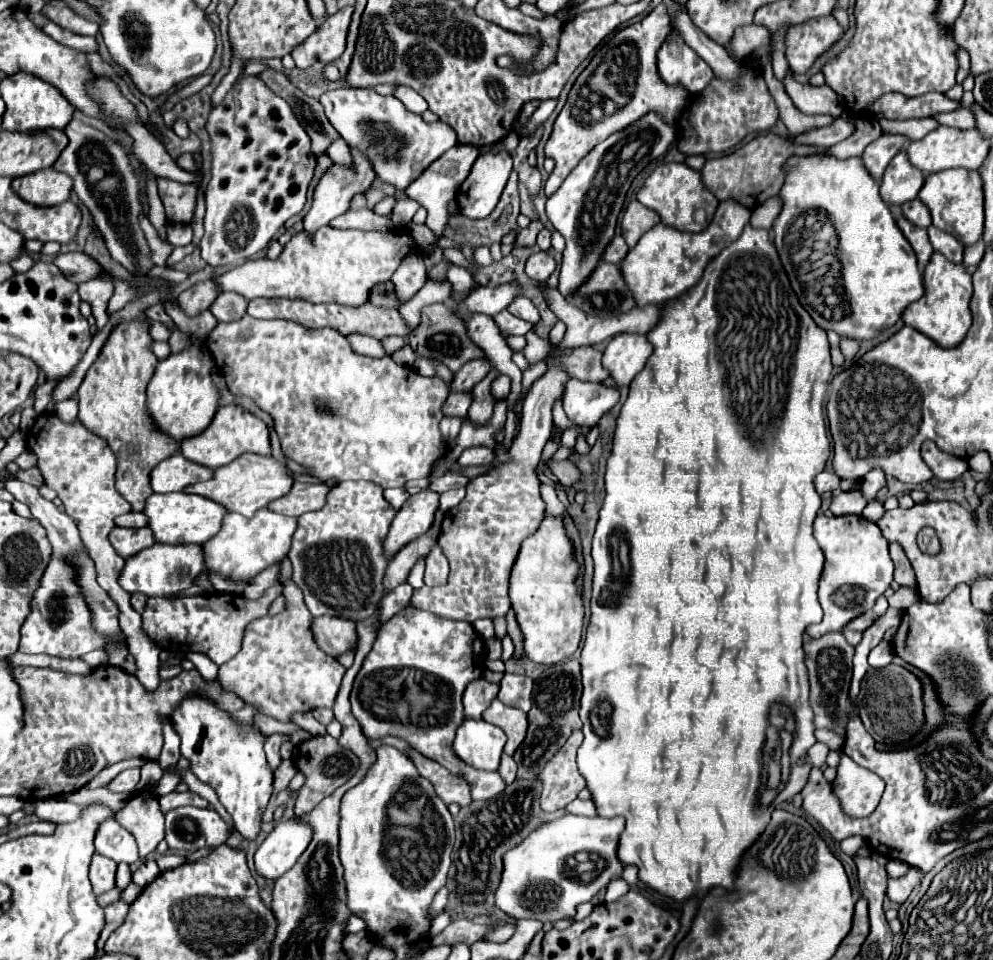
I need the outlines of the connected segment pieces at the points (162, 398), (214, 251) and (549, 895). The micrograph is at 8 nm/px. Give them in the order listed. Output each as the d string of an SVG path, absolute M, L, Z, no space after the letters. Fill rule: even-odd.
M192 344L182 352L170 354L166 360L158 362L154 378L148 384L148 410L156 420L158 428L176 440L186 436L196 436L212 422L216 410L220 408L220 390L214 386L210 370L214 358L204 346Z
M242 76L232 86L224 102L212 110L206 130L212 138L212 180L206 190L206 232L200 250L206 264L220 268L248 260L264 250L284 222L302 212L308 184L314 176L316 156L310 150L308 134L296 120L290 106L268 90L258 76Z
M564 814L562 818L544 822L536 830L532 830L518 846L510 848L504 854L504 872L500 886L494 896L494 906L504 912L512 920L522 920L522 918L534 918L542 924L552 922L556 924L558 920L574 920L576 908L584 902L590 902L600 888L608 886L610 880L620 876L622 864L616 856L616 846L618 846L618 836L620 836L620 818L586 818L586 816L574 816L574 814Z

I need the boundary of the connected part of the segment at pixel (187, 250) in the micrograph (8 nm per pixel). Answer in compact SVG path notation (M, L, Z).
M192 243L188 244L188 246L175 247L174 251L167 260L167 267L171 268L177 262L183 260L188 254L191 254L195 248L196 247Z

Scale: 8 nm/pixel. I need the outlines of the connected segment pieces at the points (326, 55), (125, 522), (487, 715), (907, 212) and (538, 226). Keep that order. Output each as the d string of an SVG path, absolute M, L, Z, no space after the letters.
M344 6L330 18L326 18L320 28L306 38L300 46L292 50L292 58L298 68L310 68L316 62L330 64L338 60L346 48L346 36L348 36L348 26L352 20L354 6Z
M128 512L116 518L116 526L126 526L126 528L144 528L148 526L148 516L144 512Z
M498 698L484 710L484 716L482 716L486 722L490 724L496 724L498 728L502 728L508 736L508 742L504 746L504 752L506 754L514 754L516 748L524 742L524 736L526 736L526 728L528 728L528 720L526 720L526 712L518 710L518 708L512 708L512 706L506 706L502 704Z
M914 198L914 200L910 200L910 202L904 202L904 204L900 206L900 210L902 210L902 214L904 214L910 222L914 222L916 226L928 228L928 226L932 224L930 210L928 210L928 206L926 206L920 198Z
M538 220L530 222L528 228L520 230L520 234L518 234L518 238L516 238L516 246L534 246L534 244L536 244L536 236L538 236L538 232L540 232L542 228L544 228L542 222L538 222Z

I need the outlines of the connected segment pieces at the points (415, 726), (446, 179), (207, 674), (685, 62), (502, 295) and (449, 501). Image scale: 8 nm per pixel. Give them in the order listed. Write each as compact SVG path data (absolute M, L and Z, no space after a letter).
M408 604L404 610L400 610L386 626L380 628L376 634L374 646L370 654L366 656L360 672L354 678L354 688L350 692L352 702L352 714L362 726L362 734L370 740L380 740L382 736L396 736L400 740L406 740L412 748L416 748L426 758L436 760L444 768L448 768L452 774L464 778L470 784L472 800L486 800L500 794L506 784L502 782L498 772L488 770L476 770L468 766L464 760L458 758L458 754L452 748L454 736L458 726L464 722L464 708L462 708L462 694L466 686L482 676L482 638L474 634L474 628L470 622L458 622L448 620L442 616L436 616L428 610L414 608Z
M454 146L450 148L446 154L442 154L436 162L432 162L406 190L404 194L410 200L416 200L420 206L424 206L428 210L428 220L426 226L434 232L436 238L440 238L446 230L446 222L448 222L448 202L452 202L456 198L456 192L460 188L460 184L466 180L466 176L470 174L472 164L476 162L476 158L480 156L480 150L474 150L472 146Z
M188 652L186 656L188 660L192 660L196 664L196 670L200 672L200 676L206 680L206 682L212 682L216 680L216 672L218 672L218 666L204 654L198 654L198 652Z
M674 22L672 32L658 50L658 76L664 84L682 86L692 92L692 96L702 92L714 76L710 66L690 46L686 46Z
M506 282L500 286L486 286L486 288L476 288L460 306L458 314L460 318L464 314L474 314L474 312L482 312L488 316L496 316L498 312L506 310L514 298L518 298L522 294L522 284L518 282Z
M465 487L459 488L455 491L451 489L449 491L442 493L439 499L439 509L441 509L443 512L448 512L463 500L465 493Z

